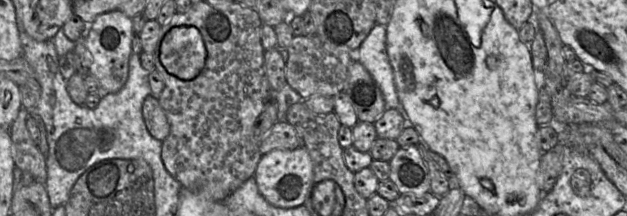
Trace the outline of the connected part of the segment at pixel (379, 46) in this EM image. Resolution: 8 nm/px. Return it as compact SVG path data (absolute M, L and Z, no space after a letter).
M375 24L358 51L353 54L353 60L363 64L376 81L383 94L386 110L397 109L406 122L409 122L394 82L393 69L387 53L386 28L385 25Z

